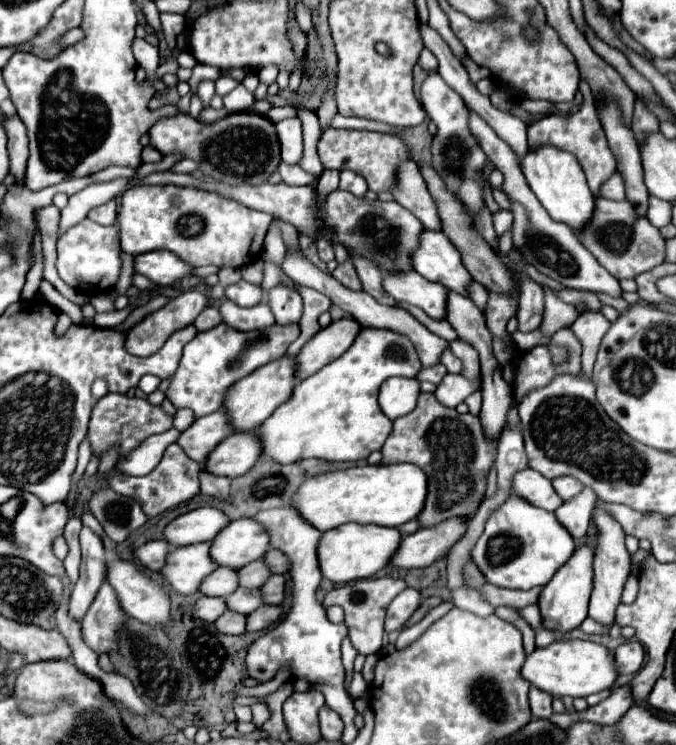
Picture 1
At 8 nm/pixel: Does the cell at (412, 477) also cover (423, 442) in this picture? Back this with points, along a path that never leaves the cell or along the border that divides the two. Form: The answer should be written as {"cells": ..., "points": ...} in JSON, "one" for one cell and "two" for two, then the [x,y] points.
{"cells":"two","points":[[382,463],[384,465],[409,463],[418,466],[427,475],[427,495],[426,499],[424,499],[423,509],[416,519]]}

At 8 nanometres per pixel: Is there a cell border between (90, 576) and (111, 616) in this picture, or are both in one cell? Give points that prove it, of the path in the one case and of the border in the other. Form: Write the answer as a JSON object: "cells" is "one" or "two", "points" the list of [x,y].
{"cells":"two","points":[[80,621],[88,612],[99,588],[106,583]]}

